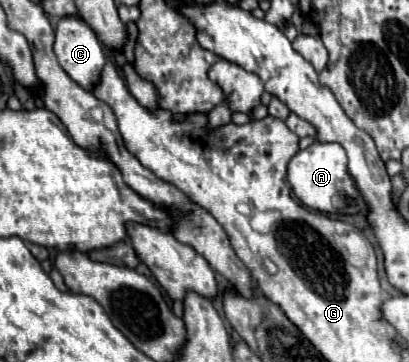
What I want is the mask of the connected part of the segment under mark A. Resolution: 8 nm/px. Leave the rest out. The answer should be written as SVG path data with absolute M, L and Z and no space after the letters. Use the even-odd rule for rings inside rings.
M315 141L305 151L299 151L287 167L287 179L297 199L315 211L331 215L357 215L367 211L367 203L359 193L353 177L347 171L347 155L341 145Z

